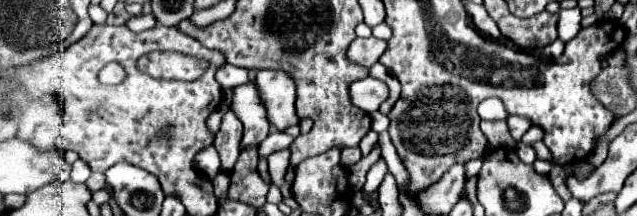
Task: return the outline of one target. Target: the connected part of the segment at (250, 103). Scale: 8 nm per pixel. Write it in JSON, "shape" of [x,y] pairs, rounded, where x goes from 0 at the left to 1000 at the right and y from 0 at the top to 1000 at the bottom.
{"shape":[[[397,361],[391,389],[372,398],[366,426],[369,435],[366,435],[363,509],[375,537],[375,556],[385,583],[381,639],[378,639],[378,694],[391,676],[407,676],[422,620],[422,565],[419,565],[416,500],[410,481]]]}

